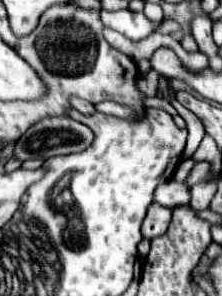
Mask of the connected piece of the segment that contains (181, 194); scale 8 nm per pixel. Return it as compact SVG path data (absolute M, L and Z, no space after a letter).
M168 180L168 182L164 182L164 184L160 184L156 188L154 202L158 202L160 206L166 206L166 208L188 204L190 202L190 190L184 184L178 184L178 182Z

